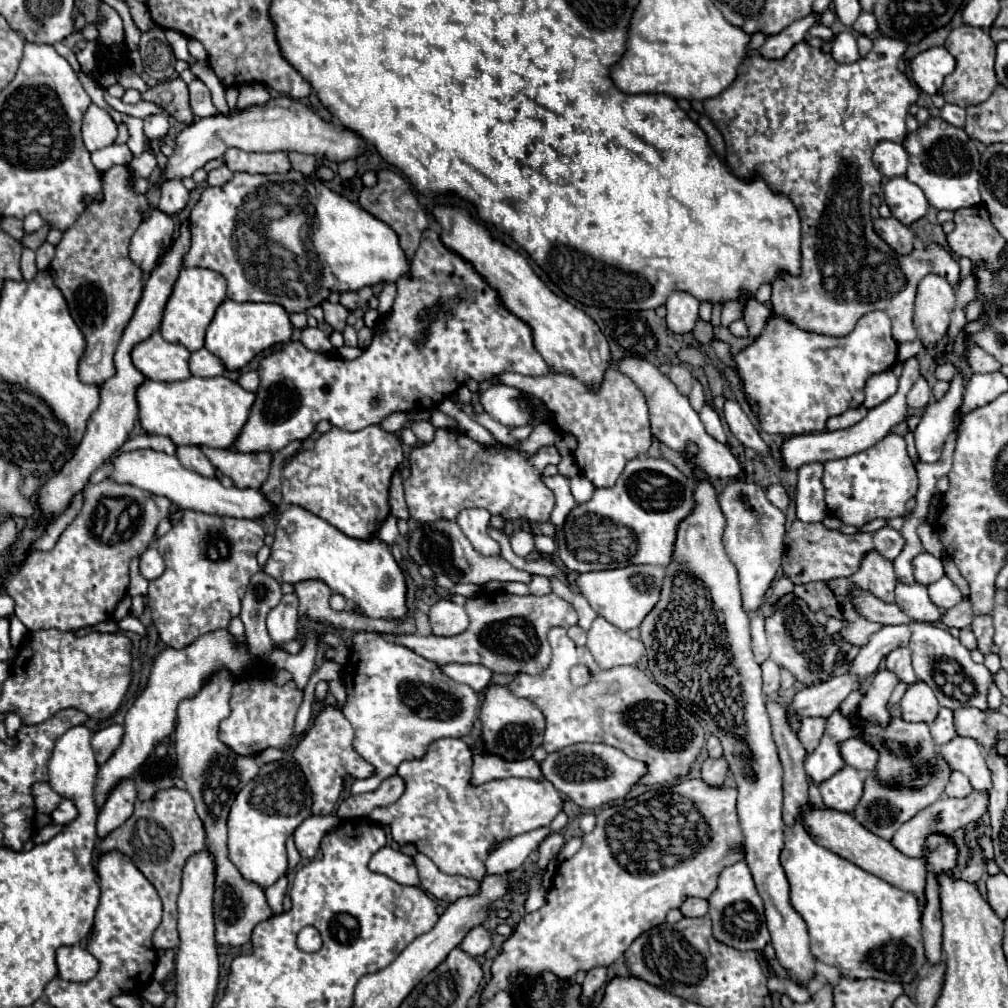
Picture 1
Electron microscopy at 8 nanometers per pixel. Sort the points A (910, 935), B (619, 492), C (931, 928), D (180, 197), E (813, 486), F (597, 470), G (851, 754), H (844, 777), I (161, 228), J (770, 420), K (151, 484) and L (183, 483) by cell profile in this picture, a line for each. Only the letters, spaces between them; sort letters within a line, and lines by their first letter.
A
B
C
D
E
F
G
H
I
J
K L

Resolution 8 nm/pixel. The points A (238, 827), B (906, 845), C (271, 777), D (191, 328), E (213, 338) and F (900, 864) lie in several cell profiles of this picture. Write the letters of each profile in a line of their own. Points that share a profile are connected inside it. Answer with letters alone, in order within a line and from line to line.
A C
B
D
E
F

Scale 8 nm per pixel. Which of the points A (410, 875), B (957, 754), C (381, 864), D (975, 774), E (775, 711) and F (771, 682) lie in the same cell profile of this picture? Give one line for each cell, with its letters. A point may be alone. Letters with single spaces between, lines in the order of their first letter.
A C
B D
E
F

